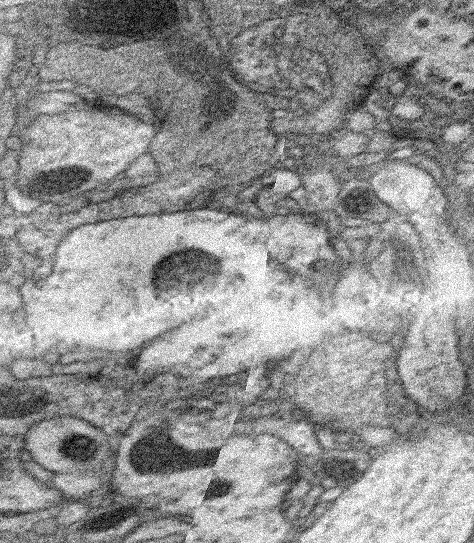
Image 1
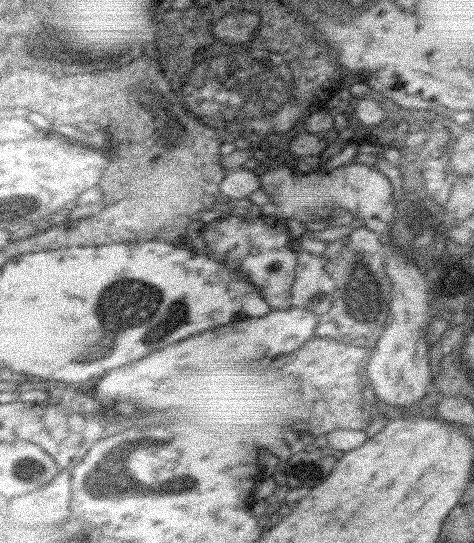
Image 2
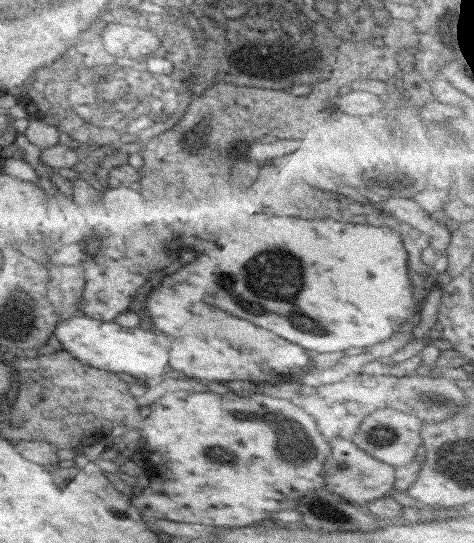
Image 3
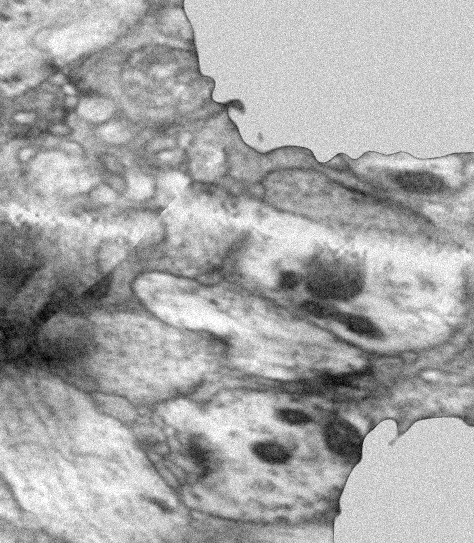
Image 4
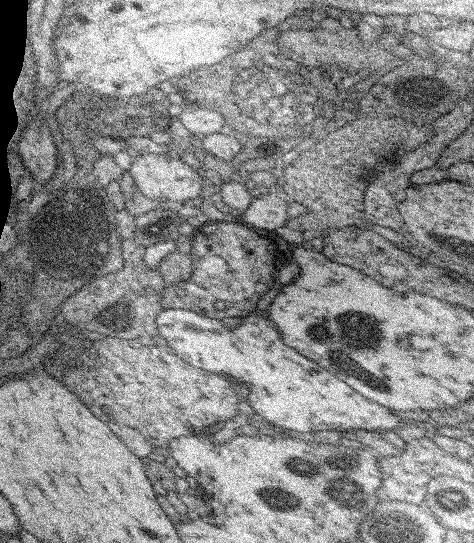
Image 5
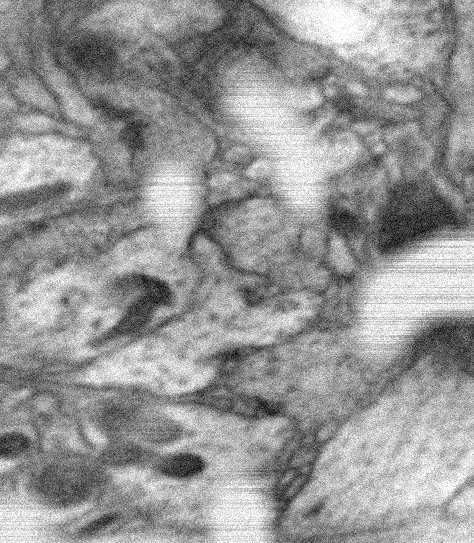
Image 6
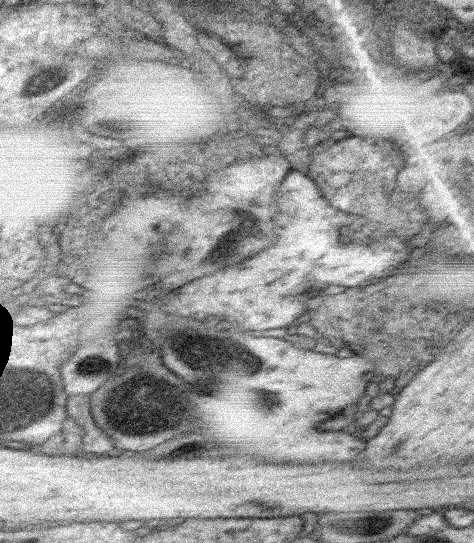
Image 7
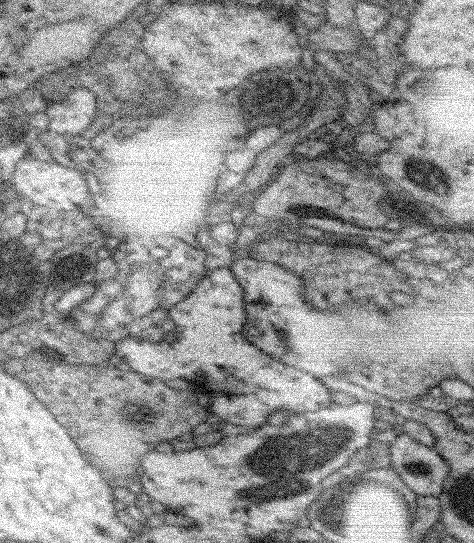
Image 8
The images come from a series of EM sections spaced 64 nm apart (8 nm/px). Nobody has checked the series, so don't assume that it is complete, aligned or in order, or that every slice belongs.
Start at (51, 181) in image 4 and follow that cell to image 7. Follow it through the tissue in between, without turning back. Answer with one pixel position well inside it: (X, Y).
(426, 121)

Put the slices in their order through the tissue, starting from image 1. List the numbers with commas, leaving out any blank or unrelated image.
1, 2, 3, 4, 5, 6, 7, 8

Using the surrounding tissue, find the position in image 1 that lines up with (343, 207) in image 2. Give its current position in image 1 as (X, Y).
(384, 203)

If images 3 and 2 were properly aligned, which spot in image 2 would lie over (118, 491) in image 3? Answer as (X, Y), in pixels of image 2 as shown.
(284, 518)

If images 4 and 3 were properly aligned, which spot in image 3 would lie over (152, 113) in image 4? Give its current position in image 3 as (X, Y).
(103, 132)

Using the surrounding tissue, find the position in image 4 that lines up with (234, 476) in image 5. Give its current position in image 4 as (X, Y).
(226, 432)

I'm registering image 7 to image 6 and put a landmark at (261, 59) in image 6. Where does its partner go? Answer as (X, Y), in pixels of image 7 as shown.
(377, 16)

